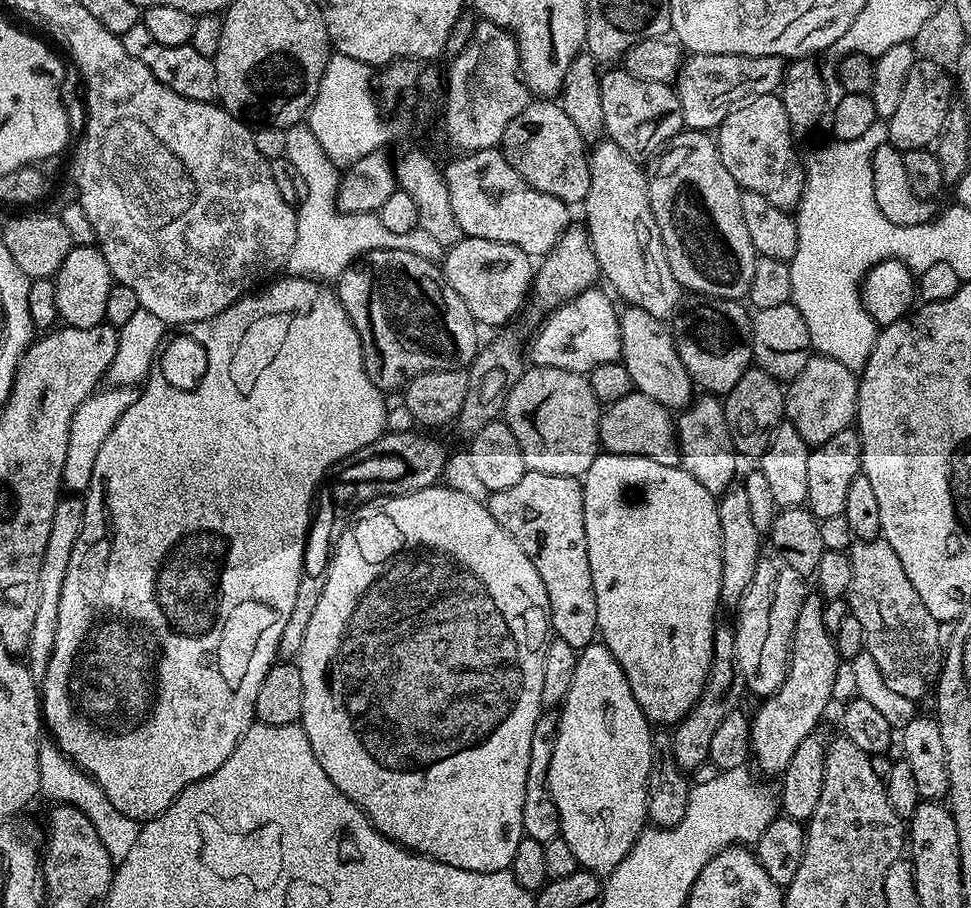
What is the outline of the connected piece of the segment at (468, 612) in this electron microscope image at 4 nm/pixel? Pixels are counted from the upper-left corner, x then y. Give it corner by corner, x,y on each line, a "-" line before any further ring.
433,486
403,492
401,496
379,496
377,500
371,500
361,504
355,509
354,518
345,523
340,531
340,537
336,540
336,546
332,549
332,561
328,563
328,577
326,586
322,586
322,598
318,598
318,607
314,609
314,615
306,626
306,638
302,638
302,650
298,657
298,667
302,674
302,714
299,723
304,726
306,738
310,738
310,750
314,750
314,758
318,758
322,770
326,770
326,778
350,798
358,807
366,813
368,821
374,825
386,838
390,838
395,844
408,848
411,852
419,852
421,856
430,856
432,859
442,862
446,866
458,866
458,870
470,870
471,872
503,872
511,869
514,850
518,850
518,842
524,837
522,826
522,806
526,798
526,774
530,770
530,738
534,738
534,726
540,721
542,715
542,658
546,658
546,646
550,639
550,617
548,615
548,599
546,598
546,586
542,586
542,578
538,578
538,570
534,570
534,562
494,522
487,503
483,500
469,498
467,494
458,494
458,490
450,490
447,486

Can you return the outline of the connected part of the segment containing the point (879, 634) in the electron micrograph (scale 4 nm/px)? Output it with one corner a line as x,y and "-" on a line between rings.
882,538
874,540
861,540
853,543
850,549
852,558
852,581
847,594
847,602
850,614
858,618
862,625
864,635
864,651
874,658
878,670
882,670
882,678
890,690
902,694
902,698
910,698
917,702
923,701
924,695
935,689
936,681
940,678
940,671
944,669
944,654
946,651
945,641
940,635
941,621
926,610
922,598
918,598
918,590
910,582
906,575
906,569
894,554
894,546
890,546

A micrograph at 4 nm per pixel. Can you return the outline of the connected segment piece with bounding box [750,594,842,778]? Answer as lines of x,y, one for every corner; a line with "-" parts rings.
805,595
798,622
794,622
794,638
788,655
788,669
782,686
773,696
759,701
760,709
751,713
752,751
754,764
765,768
773,778
779,777
790,766
794,750
802,746
807,736
813,735
832,700
836,688
836,671
842,661
836,652
833,633
826,630
824,621
825,601
819,595

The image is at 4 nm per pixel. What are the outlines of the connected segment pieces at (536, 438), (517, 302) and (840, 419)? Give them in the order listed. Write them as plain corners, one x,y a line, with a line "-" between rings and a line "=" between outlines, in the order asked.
532,366
522,372
514,387
508,392
502,419
510,426
514,438
518,438
522,458
528,463
531,471
580,478
586,470
590,470
590,462
594,462
594,458
602,451
601,411
602,406
594,398
594,390
590,390
587,379
581,373
=
464,236
445,251
442,267
446,282
454,286
458,298
466,302
466,310
480,326
506,323
523,306
524,295
528,296
533,287
533,257
506,242
=
819,354
809,355
806,366
790,381
784,397
784,414
787,423
802,434
809,446
830,442
834,434
853,427
858,402
858,376
842,362

